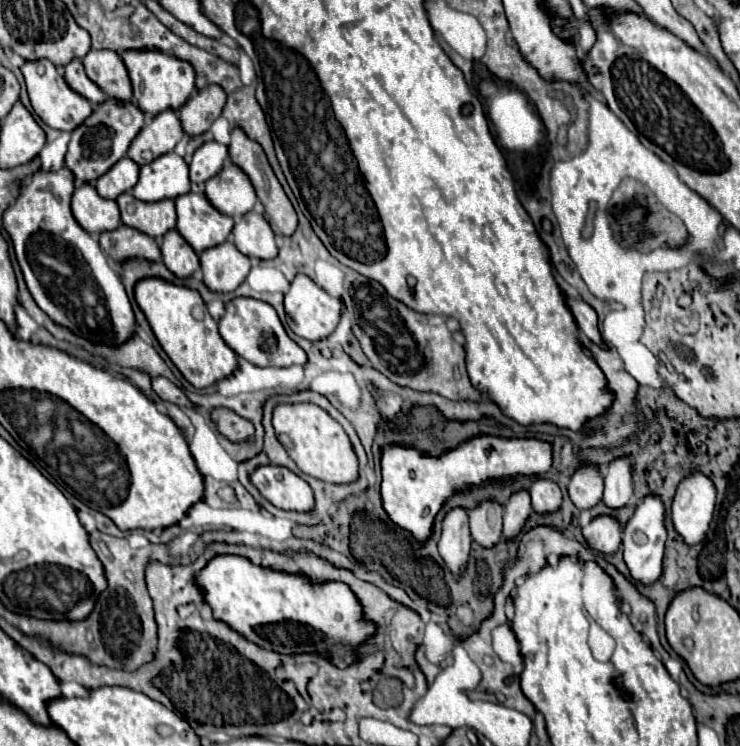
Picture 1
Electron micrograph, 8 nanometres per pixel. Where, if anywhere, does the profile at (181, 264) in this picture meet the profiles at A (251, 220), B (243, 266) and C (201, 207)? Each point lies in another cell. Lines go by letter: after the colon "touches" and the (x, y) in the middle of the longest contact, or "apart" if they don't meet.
A: apart
B: touches (199, 263)
C: touches (187, 242)

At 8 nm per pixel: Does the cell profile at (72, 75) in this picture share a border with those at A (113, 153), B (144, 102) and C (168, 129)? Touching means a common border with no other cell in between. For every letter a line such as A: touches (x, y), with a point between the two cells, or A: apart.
A: touches (100, 103)
B: apart
C: apart

